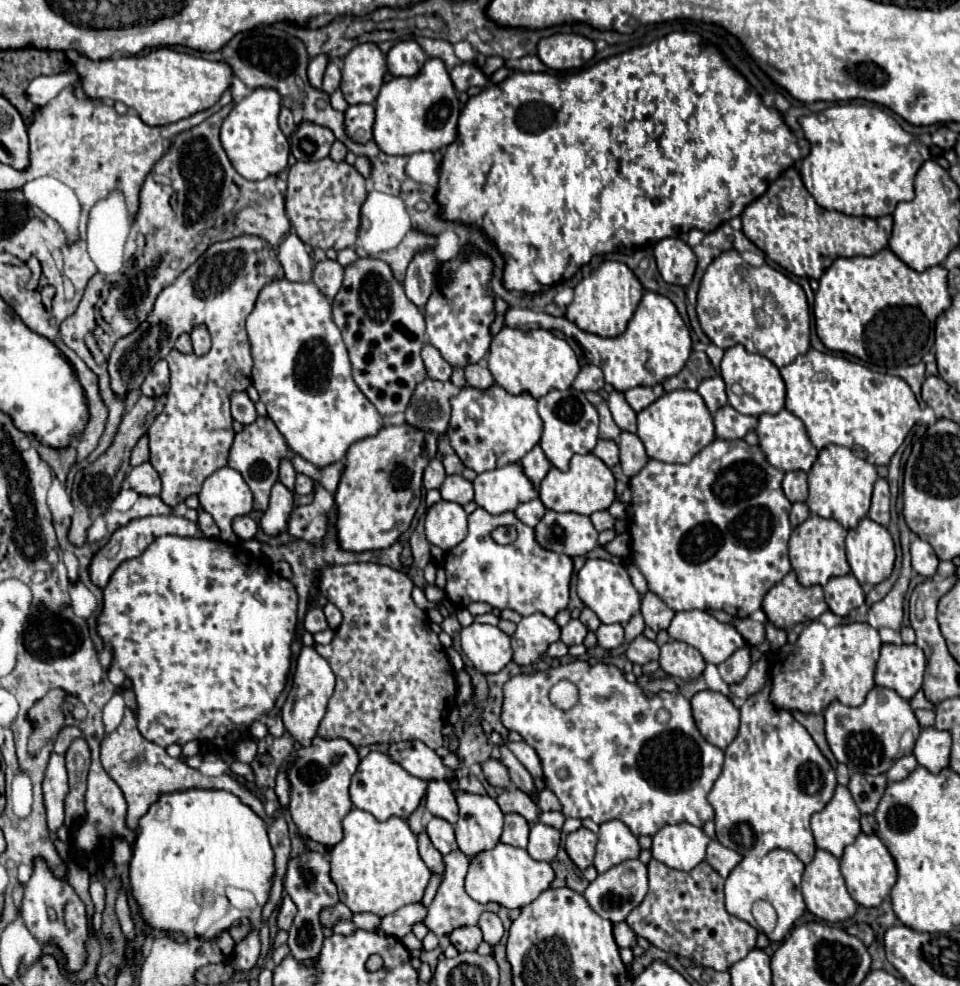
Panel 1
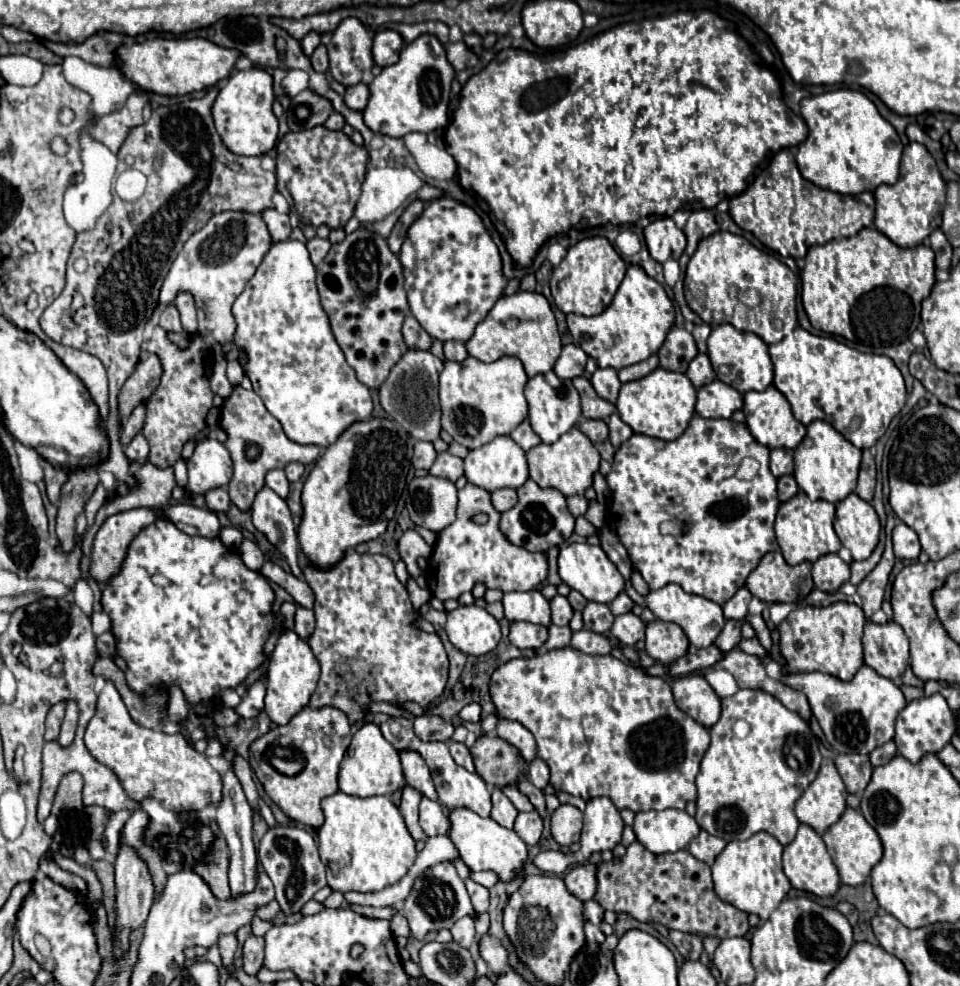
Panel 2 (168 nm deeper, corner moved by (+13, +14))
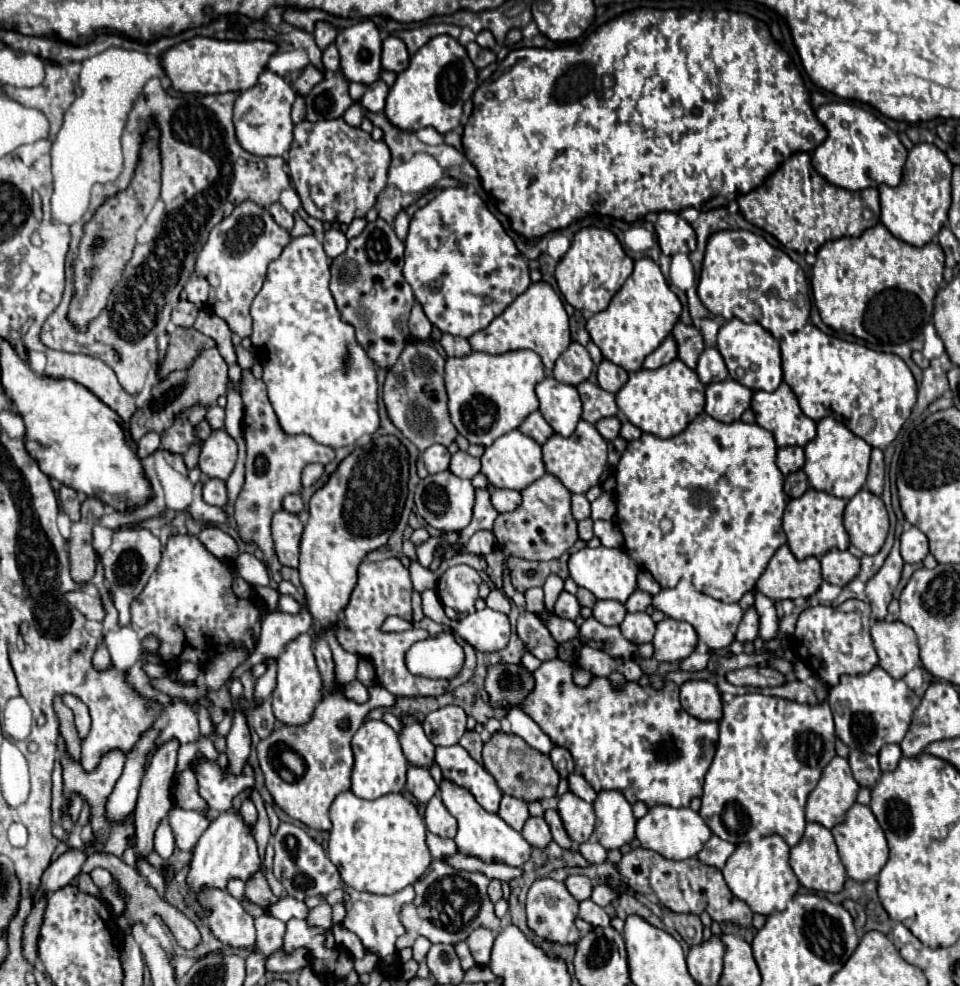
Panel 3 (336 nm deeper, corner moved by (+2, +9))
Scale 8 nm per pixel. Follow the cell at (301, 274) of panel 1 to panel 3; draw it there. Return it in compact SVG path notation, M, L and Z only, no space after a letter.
M272 203L272 205L268 207L268 211L270 211L270 215L274 217L274 221L276 221L282 229L290 231L290 229L294 227L294 217L292 217L280 203Z

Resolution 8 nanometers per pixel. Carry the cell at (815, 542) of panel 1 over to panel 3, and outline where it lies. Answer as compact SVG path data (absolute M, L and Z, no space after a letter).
M808 489L802 497L792 499L784 511L784 531L788 537L788 547L794 553L794 557L802 561L806 557L822 557L830 549L846 551L850 547L850 541L842 525L844 507L846 507L844 499L814 489Z

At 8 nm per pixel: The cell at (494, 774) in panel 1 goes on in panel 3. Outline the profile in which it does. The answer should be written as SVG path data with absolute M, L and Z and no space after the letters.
M494 733L488 743L484 743L482 751L484 759L484 769L496 779L498 787L512 797L524 799L524 801L540 801L546 797L554 797L556 787L558 787L558 773L550 761L548 755L532 749L524 739L518 735L508 735L508 733Z

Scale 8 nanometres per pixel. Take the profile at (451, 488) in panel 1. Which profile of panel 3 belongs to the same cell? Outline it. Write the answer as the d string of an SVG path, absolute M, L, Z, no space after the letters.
M458 451L452 455L450 471L460 479L472 479L480 471L480 459L470 457L466 451Z

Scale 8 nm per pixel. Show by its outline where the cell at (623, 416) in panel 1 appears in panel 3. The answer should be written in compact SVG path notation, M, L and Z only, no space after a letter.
M606 359L598 365L598 385L604 391L618 393L618 389L622 389L622 385L626 385L626 381L628 381L628 373L622 367L618 367Z

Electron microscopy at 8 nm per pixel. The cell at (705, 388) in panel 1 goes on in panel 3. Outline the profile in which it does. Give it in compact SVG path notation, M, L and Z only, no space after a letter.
M710 347L710 349L702 351L702 355L698 359L696 373L698 373L698 377L704 385L728 379L728 369L726 369L724 359L722 359L722 355L716 347Z

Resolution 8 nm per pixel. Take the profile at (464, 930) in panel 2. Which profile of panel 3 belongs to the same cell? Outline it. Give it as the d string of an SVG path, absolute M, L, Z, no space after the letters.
M474 929L474 933L470 933L466 943L472 951L474 961L484 967L490 961L490 949L494 943L494 933L490 929Z

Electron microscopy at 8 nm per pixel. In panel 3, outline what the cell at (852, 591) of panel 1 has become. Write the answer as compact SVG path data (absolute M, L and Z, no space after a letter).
M828 551L822 559L822 577L830 585L846 587L860 571L860 561L850 551Z

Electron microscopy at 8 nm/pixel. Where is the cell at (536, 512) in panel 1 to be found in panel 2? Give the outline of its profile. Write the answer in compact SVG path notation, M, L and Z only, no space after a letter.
M501 488L491 492L491 502L497 512L505 512L507 508L513 508L517 500L517 492L513 488Z

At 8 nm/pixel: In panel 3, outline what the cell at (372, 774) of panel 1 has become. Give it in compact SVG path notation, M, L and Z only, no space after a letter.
M366 721L352 739L354 769L352 769L352 793L362 799L378 799L388 793L400 793L406 785L408 761L402 753L398 735L384 721Z

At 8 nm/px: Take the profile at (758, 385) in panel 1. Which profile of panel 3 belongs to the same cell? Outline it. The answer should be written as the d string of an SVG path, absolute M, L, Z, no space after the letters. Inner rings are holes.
M730 319L720 327L718 333L718 351L722 353L730 375L746 385L752 391L774 391L783 381L783 369L780 365L780 343L758 323L744 323L740 319ZM736 369L744 369L744 377L736 377Z

